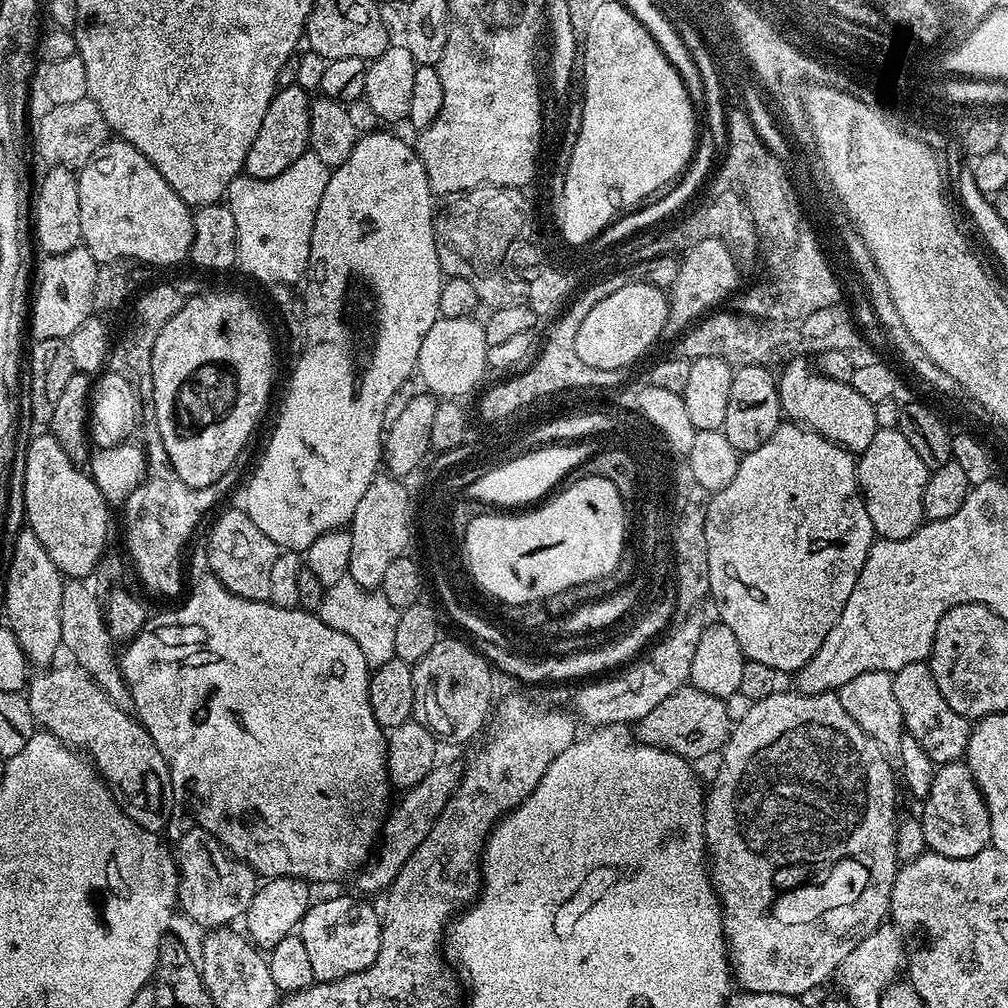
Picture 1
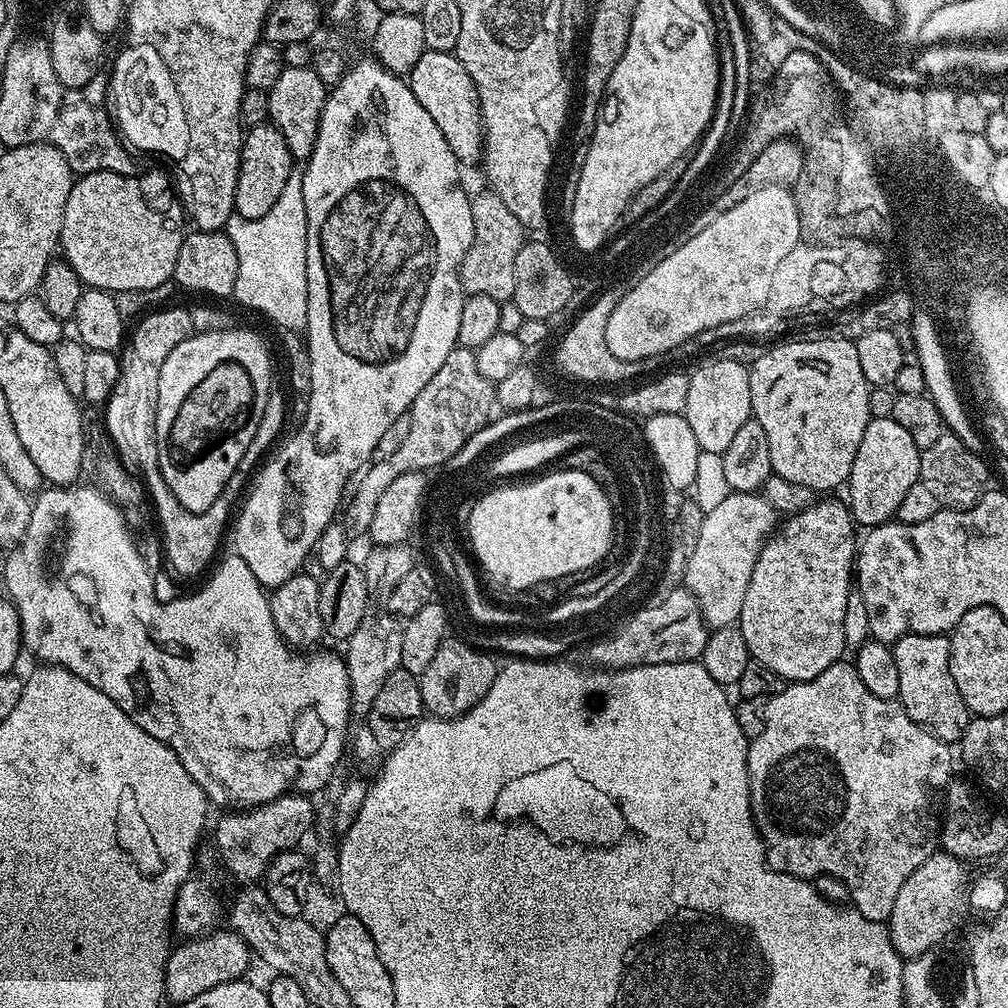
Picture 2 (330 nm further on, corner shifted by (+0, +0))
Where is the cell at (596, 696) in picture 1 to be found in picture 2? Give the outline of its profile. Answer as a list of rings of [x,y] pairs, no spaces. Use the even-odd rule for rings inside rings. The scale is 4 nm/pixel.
[[[732,492],[725,495],[723,500],[715,501],[709,508],[701,522],[697,542],[689,554],[682,584],[698,593],[700,617],[709,629],[715,630],[735,625],[739,621],[740,607],[756,553],[769,535],[768,519],[773,519],[774,513],[763,495],[751,492]]]

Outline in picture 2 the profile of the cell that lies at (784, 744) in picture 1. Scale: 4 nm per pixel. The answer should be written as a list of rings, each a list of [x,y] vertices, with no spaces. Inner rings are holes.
[[[837,662],[830,665],[822,674],[809,680],[797,680],[784,686],[780,692],[767,697],[764,709],[764,725],[762,734],[751,737],[748,745],[748,785],[750,786],[750,806],[752,807],[752,823],[760,831],[760,839],[764,842],[764,859],[768,867],[776,872],[785,872],[797,876],[799,880],[815,881],[815,876],[833,876],[848,887],[848,896],[852,899],[851,907],[867,918],[867,920],[887,921],[894,910],[894,901],[898,898],[898,890],[902,890],[902,882],[926,862],[933,852],[937,851],[941,839],[942,809],[945,806],[945,792],[952,775],[953,749],[944,741],[930,734],[900,705],[899,699],[887,700],[878,698],[862,686],[862,678],[858,678],[855,663]]]

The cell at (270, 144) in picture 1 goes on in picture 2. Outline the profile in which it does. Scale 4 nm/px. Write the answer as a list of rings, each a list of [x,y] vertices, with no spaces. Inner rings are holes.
[[[265,122],[251,125],[244,132],[244,145],[240,148],[238,186],[234,194],[235,215],[253,220],[262,218],[262,214],[267,214],[274,207],[274,202],[278,202],[283,188],[286,187],[293,163],[286,138],[275,124]]]

